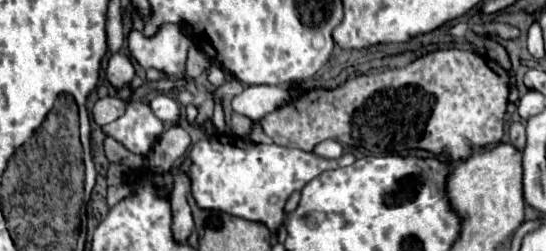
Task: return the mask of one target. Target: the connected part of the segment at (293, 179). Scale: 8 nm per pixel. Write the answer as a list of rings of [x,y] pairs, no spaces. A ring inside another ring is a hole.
[[[215,133],[209,139],[197,141],[185,155],[191,161],[189,179],[191,195],[201,209],[225,211],[235,217],[265,223],[273,233],[283,223],[283,207],[293,191],[301,191],[313,177],[323,171],[347,167],[355,161],[351,153],[339,159],[323,159],[301,149],[281,145],[259,145],[237,135]],[[277,199],[277,205],[275,205]]]

